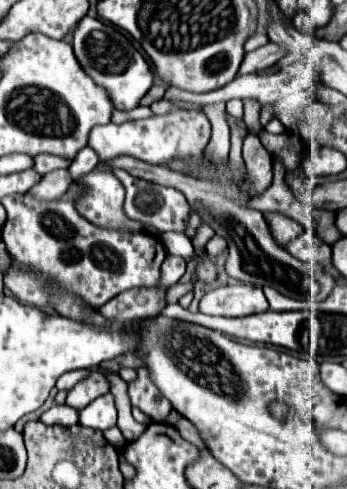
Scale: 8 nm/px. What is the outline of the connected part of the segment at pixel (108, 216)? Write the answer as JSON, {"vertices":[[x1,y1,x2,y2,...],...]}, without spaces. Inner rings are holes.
{"vertices":[[90,171,78,183,86,185,88,191,78,199,76,207,82,217,90,223,106,229,128,231,128,233,150,233,160,235,154,227,144,225,126,217,124,213,124,185,110,171]]}

